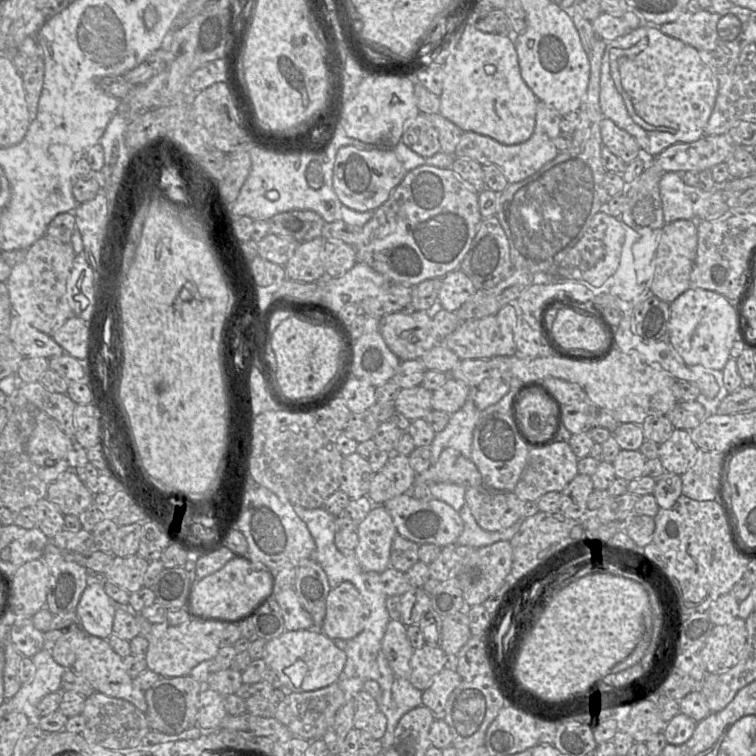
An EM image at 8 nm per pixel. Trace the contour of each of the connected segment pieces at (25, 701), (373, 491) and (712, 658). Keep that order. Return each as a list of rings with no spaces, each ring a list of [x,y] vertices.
[[[43,647],[32,656],[36,673],[30,683],[21,685],[17,694],[8,701],[8,713],[24,713],[31,725],[39,725],[38,704],[46,695],[62,691],[61,677],[65,668],[52,658],[50,647]]]
[[[390,453],[384,467],[374,474],[367,497],[374,505],[383,505],[396,496],[409,493],[414,481],[415,472],[408,457]]]
[[[742,618],[715,625],[700,651],[707,674],[725,672],[734,667],[741,659],[746,639],[746,622]]]

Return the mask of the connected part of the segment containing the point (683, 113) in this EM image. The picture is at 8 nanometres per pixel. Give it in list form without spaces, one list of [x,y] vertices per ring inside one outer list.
[[[643,24],[607,42],[601,67],[600,108],[604,118],[634,137],[644,156],[655,158],[671,145],[694,142],[705,135],[718,87],[717,77],[694,47],[662,33],[655,25]]]

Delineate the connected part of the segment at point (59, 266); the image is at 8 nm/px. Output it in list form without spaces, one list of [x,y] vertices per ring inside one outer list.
[[[46,236],[37,240],[6,281],[13,312],[43,333],[52,334],[60,328],[72,316],[66,287],[75,256],[70,244]]]

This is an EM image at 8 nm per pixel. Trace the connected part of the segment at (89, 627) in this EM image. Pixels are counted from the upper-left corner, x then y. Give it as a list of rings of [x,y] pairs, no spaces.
[[[103,577],[91,580],[75,609],[81,628],[87,635],[108,639],[112,634],[116,602],[103,589]]]

